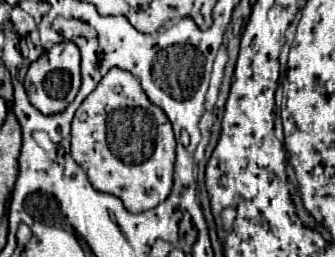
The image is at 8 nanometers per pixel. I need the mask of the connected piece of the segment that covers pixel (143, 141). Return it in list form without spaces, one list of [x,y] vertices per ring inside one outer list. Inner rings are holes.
[[[110,69],[72,119],[72,159],[86,171],[96,191],[118,197],[130,213],[154,209],[168,197],[174,151],[170,119],[148,101],[138,79],[122,69]]]

